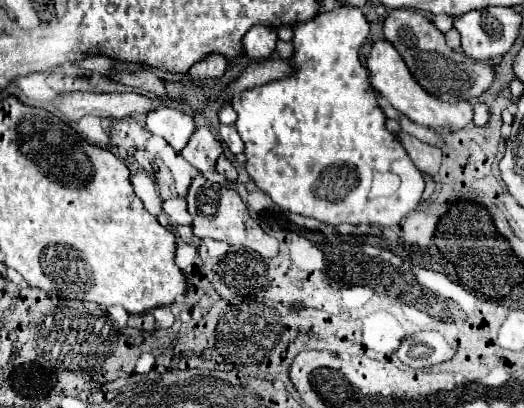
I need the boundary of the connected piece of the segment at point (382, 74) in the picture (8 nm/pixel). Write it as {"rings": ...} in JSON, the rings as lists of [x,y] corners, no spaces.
{"rings":[[[376,41],[372,45],[372,51],[368,55],[368,63],[366,67],[372,73],[372,85],[374,89],[378,89],[394,109],[398,109],[400,113],[404,113],[410,121],[420,123],[424,127],[430,129],[438,129],[438,127],[450,127],[450,129],[464,129],[468,123],[472,123],[472,105],[466,99],[460,99],[456,103],[448,103],[438,99],[436,95],[428,95],[428,91],[424,91],[424,87],[420,87],[420,83],[414,79],[412,73],[408,73],[408,67],[404,63],[404,59],[400,57],[400,53],[392,47],[392,43],[388,41]]]}

